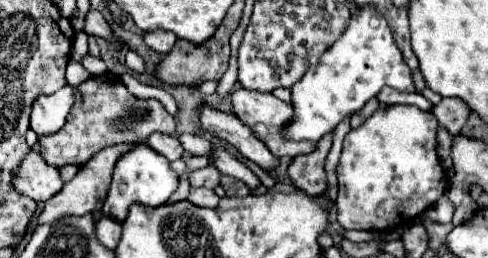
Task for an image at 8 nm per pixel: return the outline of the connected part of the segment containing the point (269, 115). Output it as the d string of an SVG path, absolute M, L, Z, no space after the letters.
M239 88L231 94L231 106L233 106L233 114L253 130L253 134L257 138L261 138L265 142L265 146L275 154L275 156L297 156L297 154L307 154L313 150L315 142L285 142L281 138L281 126L285 122L289 122L289 118L293 116L293 106L289 102L283 102L271 94L261 94L261 92L253 92L253 90L245 90Z

